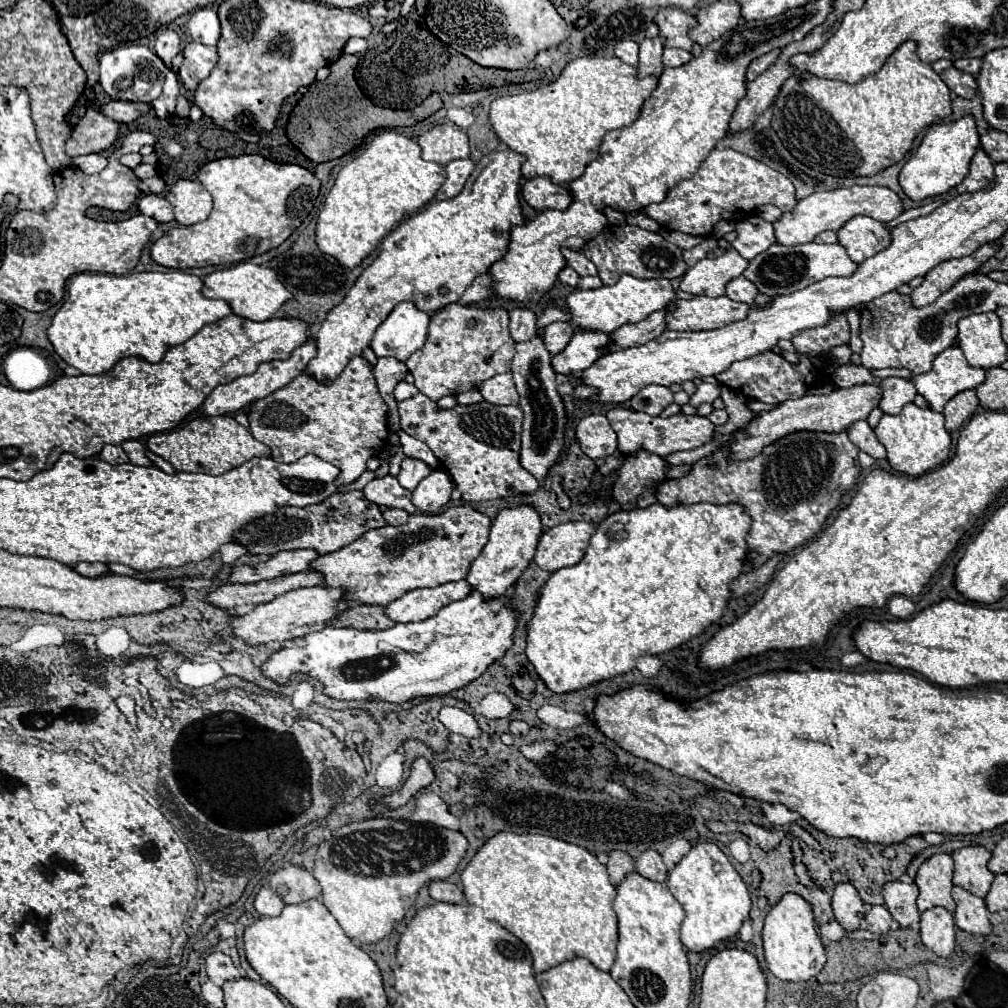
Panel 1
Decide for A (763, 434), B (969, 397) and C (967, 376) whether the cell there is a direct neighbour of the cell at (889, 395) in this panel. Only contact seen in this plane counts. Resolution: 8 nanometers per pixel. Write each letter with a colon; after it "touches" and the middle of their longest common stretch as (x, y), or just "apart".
A: touches (881, 394)
B: apart
C: touches (914, 386)

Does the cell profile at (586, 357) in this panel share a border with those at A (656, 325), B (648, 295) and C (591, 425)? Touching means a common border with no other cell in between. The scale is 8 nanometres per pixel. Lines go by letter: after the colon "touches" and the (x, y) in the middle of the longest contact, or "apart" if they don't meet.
A: touches (609, 342)
B: touches (592, 330)
C: apart

